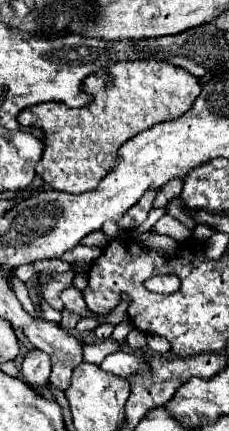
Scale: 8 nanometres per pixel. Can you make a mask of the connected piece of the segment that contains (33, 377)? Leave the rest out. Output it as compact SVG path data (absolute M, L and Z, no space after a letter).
M37 347L29 349L23 355L23 363L21 363L21 375L23 379L31 385L31 387L41 387L49 381L49 373L51 373L51 361L49 355Z

